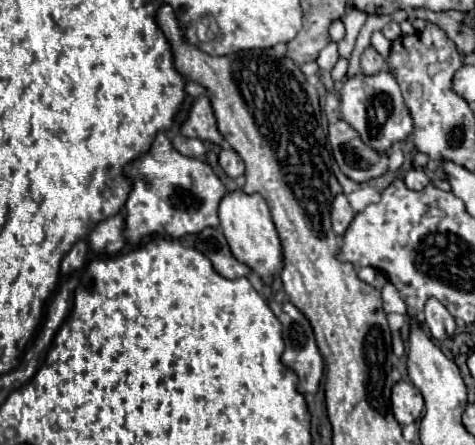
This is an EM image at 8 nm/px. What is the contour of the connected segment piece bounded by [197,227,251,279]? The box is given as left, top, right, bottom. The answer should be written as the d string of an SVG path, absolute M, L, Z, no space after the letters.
M219 227L215 229L203 229L197 235L197 251L207 255L215 267L215 271L227 279L237 279L237 277L249 277L251 269L237 261L223 237L223 231Z

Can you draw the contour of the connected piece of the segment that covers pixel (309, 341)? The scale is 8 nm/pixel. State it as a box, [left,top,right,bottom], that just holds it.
[279,303,323,393]

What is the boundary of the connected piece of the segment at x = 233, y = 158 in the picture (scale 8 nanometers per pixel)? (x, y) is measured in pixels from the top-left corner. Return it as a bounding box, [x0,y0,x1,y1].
[219,147,245,177]

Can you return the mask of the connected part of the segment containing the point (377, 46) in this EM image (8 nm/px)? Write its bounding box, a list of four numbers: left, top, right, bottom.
[371,31,391,59]

